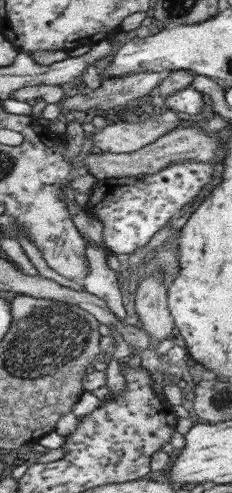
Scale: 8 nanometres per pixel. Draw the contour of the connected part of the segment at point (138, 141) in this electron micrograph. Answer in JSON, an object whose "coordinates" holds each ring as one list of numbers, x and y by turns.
{"coordinates":[[166,110,152,114,150,118,137,120,130,118,104,127,93,136,93,145,98,145,102,152,130,153,161,138,164,133,176,129,182,123,176,112]]}

